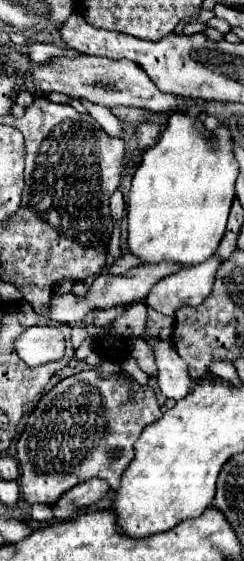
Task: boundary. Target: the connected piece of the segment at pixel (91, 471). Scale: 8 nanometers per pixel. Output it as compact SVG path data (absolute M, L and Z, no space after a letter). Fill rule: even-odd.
M84 371L68 379L62 379L52 391L48 391L38 401L36 409L30 413L28 423L16 443L16 457L22 469L22 477L20 477L22 497L28 503L54 505L64 491L92 477L104 479L116 491L122 473L126 471L126 467L134 457L136 439L140 437L146 425L158 421L160 417L162 411L156 403L152 389L140 387L138 383L130 383L124 375L112 375L110 379L100 379L96 371ZM86 381L94 383L94 387L80 387L80 383Z

